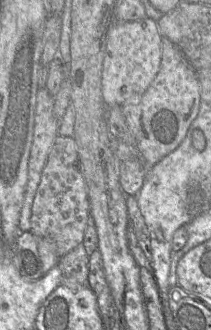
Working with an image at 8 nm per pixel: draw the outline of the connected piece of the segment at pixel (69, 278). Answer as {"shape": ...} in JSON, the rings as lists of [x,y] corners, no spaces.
{"shape":[[[83,244],[60,258],[61,284],[68,287],[88,286],[89,255]]]}

